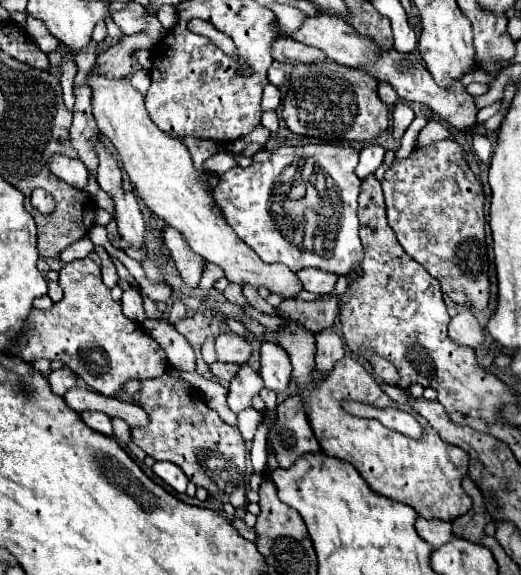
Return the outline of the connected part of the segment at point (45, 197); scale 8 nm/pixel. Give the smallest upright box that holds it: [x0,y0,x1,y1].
[31,188,53,214]

